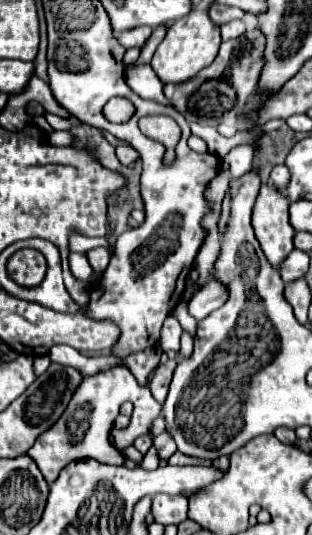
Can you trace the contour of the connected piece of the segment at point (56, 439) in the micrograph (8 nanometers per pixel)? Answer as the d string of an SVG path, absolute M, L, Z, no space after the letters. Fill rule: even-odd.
M117 366L107 372L87 376L83 386L79 386L75 398L71 398L71 406L67 406L63 418L59 418L59 422L55 422L55 426L51 426L51 430L47 430L47 434L43 434L39 442L35 442L27 456L35 460L47 484L53 484L59 476L59 470L63 470L67 464L75 460L93 458L101 464L121 466L125 462L125 456L121 451L132 445L136 438L149 432L161 409L162 405L151 396L151 390L141 386L135 380L135 376L129 370L125 370L125 366ZM123 402L133 402L134 411L128 427L117 430L113 428L113 420L117 418Z

